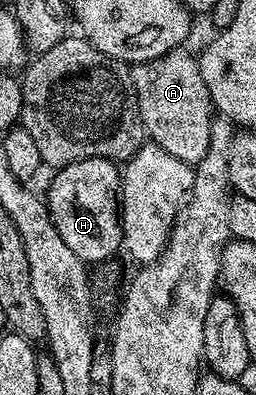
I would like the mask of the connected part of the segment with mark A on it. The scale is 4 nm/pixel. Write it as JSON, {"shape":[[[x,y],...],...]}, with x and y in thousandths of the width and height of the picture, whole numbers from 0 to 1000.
{"shape":[[[699,122],[641,142],[609,142],[609,152],[520,159],[508,190],[582,357],[688,395],[688,405],[746,415],[797,405],[820,375],[844,281],[820,253],[813,213],[797,213],[797,192],[781,192],[770,144],[754,134],[742,139],[727,122]]]}

